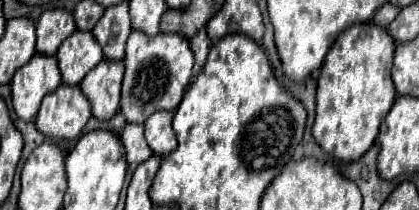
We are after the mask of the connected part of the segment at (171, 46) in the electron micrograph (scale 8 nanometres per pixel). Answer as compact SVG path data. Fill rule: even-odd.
M133 31L127 39L125 79L121 91L121 113L129 123L145 123L153 111L175 111L191 81L193 53L183 35L157 33L153 37Z

